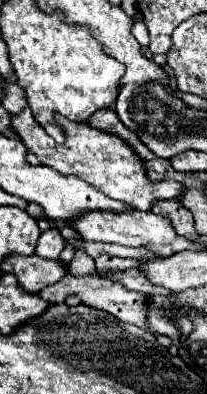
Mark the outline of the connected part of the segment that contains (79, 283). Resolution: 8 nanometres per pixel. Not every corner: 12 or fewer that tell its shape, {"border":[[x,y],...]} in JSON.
{"border":[[65,274],[37,292],[61,304],[83,304],[143,324],[143,294],[99,276]]}

